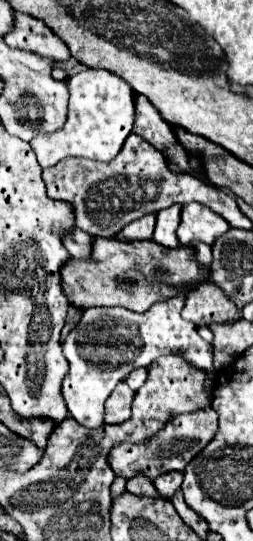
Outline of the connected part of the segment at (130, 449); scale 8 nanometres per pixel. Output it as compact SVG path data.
M212 408L192 412L192 414L180 414L172 422L166 424L150 442L146 444L118 444L110 452L110 466L118 476L130 478L136 472L146 474L150 480L160 476L168 470L184 470L184 466L216 436L218 430L218 418Z

